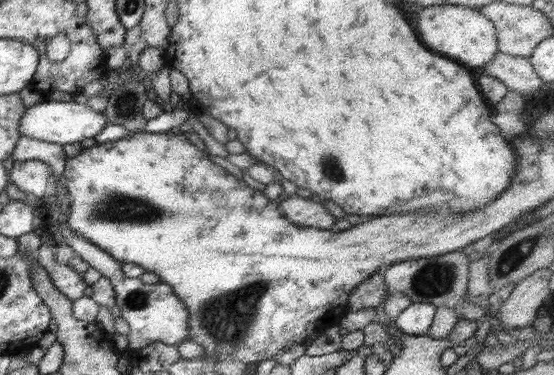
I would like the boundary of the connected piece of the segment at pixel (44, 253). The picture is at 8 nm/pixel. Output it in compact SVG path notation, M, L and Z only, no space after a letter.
M41 236L41 244L37 250L36 257L39 266L43 267L51 279L53 286L61 294L65 295L70 301L77 300L83 296L86 284L84 279L81 279L79 273L73 271L70 267L57 264L53 259L54 255L51 251L51 241Z

